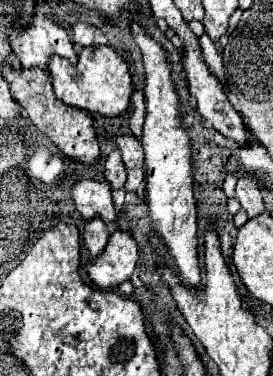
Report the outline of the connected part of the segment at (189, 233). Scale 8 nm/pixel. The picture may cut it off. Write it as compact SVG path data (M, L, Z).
M132 23L132 35L144 55L146 67L146 123L144 123L144 153L146 153L146 193L150 205L150 217L154 229L164 239L170 255L176 261L178 275L184 283L196 287L200 283L198 267L198 223L196 223L196 201L192 193L192 147L186 129L182 127L180 101L170 77L170 65L166 63L164 49L144 33L138 23Z

